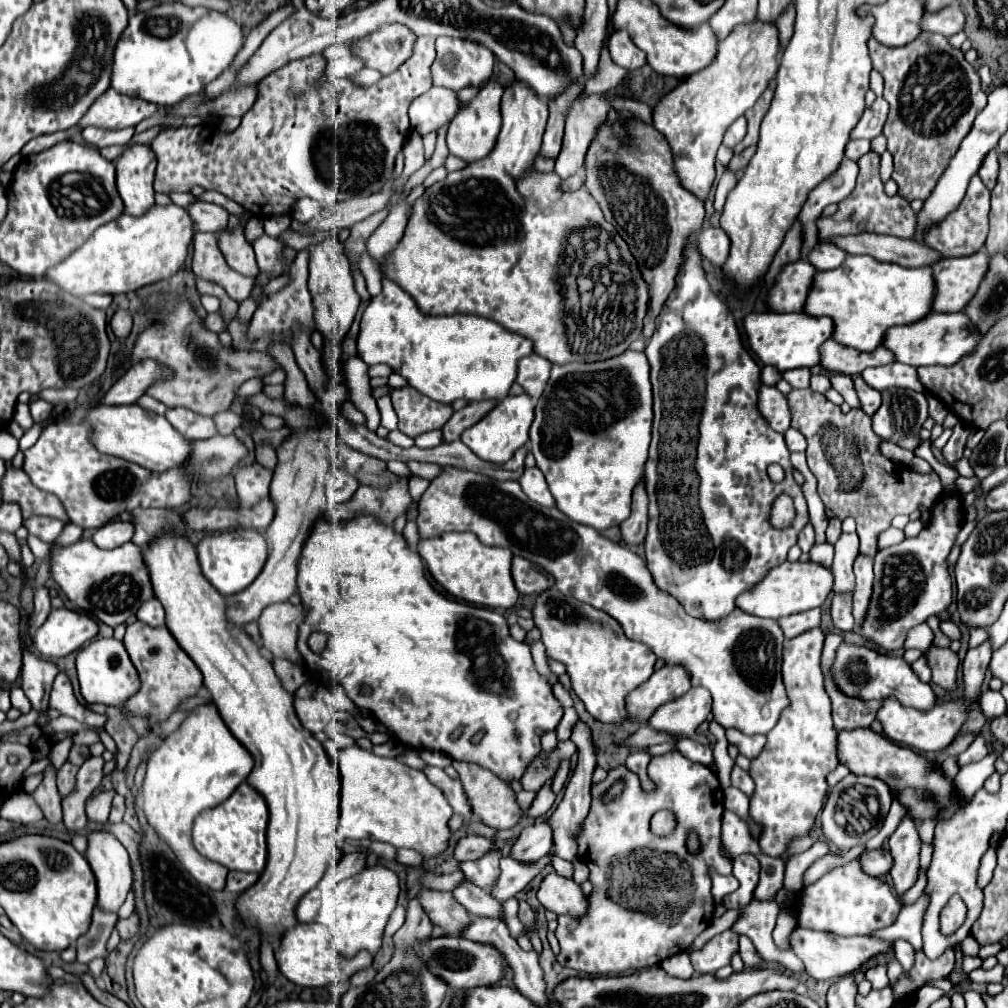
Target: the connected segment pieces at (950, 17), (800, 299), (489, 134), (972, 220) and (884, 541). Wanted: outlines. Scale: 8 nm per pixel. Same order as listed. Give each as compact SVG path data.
M951 5L937 13L925 13L919 27L921 27L921 31L951 37L963 29L963 23L965 23L965 15L959 9L959 5Z
M799 259L789 263L769 291L769 307L779 313L799 313L805 307L807 293L811 291L817 269L807 261Z
M489 81L481 87L479 95L457 113L457 117L451 121L447 129L447 147L451 155L461 157L465 161L477 161L483 159L493 149L501 129L501 113L499 113L501 95L503 95L503 87L499 83Z
M975 175L969 181L967 193L963 197L963 201L959 203L959 207L955 211L951 211L943 221L931 225L925 233L923 233L923 243L933 247L935 251L939 251L943 257L967 257L977 253L987 239L989 233L989 197L991 191L983 185L983 181L979 179L979 175Z
M889 527L887 531L883 531L883 533L879 535L879 539L877 539L877 549L883 549L883 547L887 547L887 545L895 545L895 543L899 543L899 541L903 541L903 539L905 539L903 531L899 531L899 529L895 529L895 527Z

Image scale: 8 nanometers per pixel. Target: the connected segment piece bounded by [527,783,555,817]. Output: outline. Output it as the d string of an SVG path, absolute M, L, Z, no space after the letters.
M549 783L539 791L535 803L531 805L531 809L527 811L531 817L545 817L551 811L551 805L555 801L555 795L549 791Z

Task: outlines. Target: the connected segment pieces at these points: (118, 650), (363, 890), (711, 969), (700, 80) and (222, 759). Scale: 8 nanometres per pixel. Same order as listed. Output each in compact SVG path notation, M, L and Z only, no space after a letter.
M93 639L89 645L77 653L77 677L81 685L81 695L87 703L103 703L119 707L139 689L139 675L123 647L117 639Z
M381 865L365 867L359 875L353 875L341 881L333 889L333 897L329 903L331 915L317 917L329 929L329 943L341 957L355 957L359 951L369 951L375 955L383 947L383 933L391 913L397 907L399 899L399 879L397 875Z
M737 933L715 935L701 951L691 953L691 965L697 973L715 973L717 969L729 965L731 955L739 949Z
M749 23L737 27L727 39L719 41L719 55L715 61L689 75L671 93L659 99L653 107L653 125L665 135L673 151L673 171L681 185L699 199L709 195L715 179L715 157L723 143L723 135L729 125L737 121L767 89L767 83L777 73L779 55L779 31L771 23Z
M201 705L181 723L181 727L169 735L147 761L145 779L141 785L141 811L153 831L169 845L179 863L203 885L219 891L225 887L227 869L219 863L203 857L191 839L193 819L205 811L223 803L251 773L251 753L231 735L215 705Z

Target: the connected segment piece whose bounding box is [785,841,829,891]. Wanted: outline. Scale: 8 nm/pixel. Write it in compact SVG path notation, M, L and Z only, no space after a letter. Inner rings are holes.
M817 841L813 843L813 847L809 847L803 853L797 855L789 855L787 857L787 871L785 871L785 887L791 891L797 891L801 887L801 879L805 869L819 857L823 857L829 851L829 843L827 841Z

